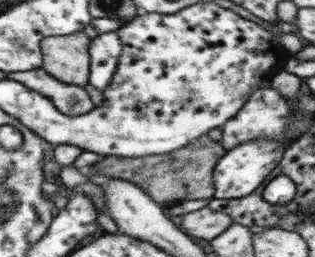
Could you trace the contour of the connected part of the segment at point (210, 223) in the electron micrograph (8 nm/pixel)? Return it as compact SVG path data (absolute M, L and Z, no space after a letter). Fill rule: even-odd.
M207 206L182 216L182 228L187 235L210 241L232 224L233 221L226 214L214 212Z

